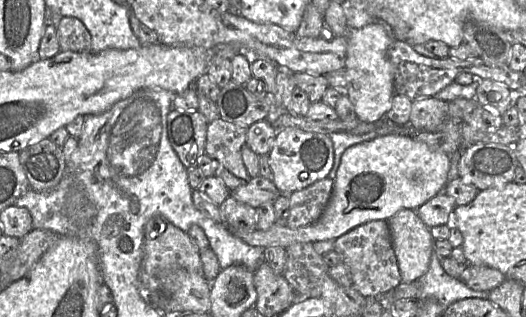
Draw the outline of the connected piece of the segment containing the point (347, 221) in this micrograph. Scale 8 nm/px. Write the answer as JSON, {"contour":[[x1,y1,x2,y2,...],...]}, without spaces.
{"contour":[[387,134,347,148,340,160,331,198,321,217,314,223,290,228,275,224,268,230,228,230,252,246,287,248,294,243,335,240,351,229,373,221,388,221,401,209,417,210,444,191,448,183,450,155,432,151,424,142,408,135]]}

